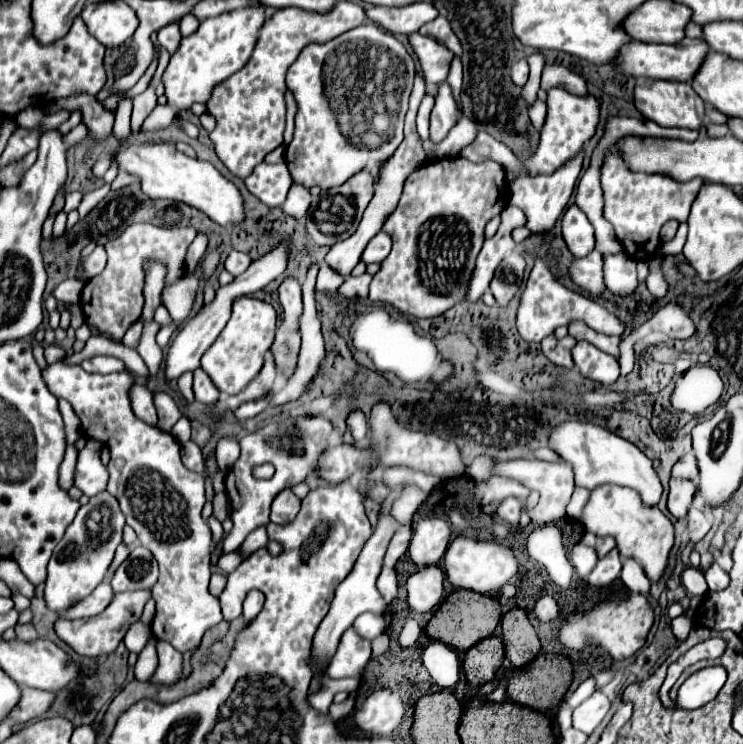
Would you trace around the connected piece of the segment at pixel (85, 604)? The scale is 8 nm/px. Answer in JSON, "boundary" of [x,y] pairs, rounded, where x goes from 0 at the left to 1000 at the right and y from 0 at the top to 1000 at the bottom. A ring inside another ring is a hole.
{"boundary":[[[137,782],[118,804],[108,806],[105,812],[100,812],[100,817],[94,817],[86,825],[86,831],[116,831],[116,828],[135,825],[148,812],[151,804],[153,804],[151,788],[145,782]]]}

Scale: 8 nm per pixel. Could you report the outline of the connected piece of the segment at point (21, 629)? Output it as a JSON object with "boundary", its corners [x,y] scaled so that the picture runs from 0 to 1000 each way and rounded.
{"boundary":[[[43,839],[22,841],[19,847],[22,847],[24,860],[30,860],[30,863],[46,863],[46,860],[51,860],[51,858],[54,858],[54,855],[51,855],[51,849],[48,849],[48,844],[46,844]]]}

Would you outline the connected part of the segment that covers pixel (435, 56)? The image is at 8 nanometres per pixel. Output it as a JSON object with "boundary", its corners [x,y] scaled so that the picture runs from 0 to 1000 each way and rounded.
{"boundary":[[[563,43],[552,46],[549,51],[552,51],[552,62],[555,62],[555,67],[563,75],[563,83],[568,89],[571,108],[576,113],[579,110],[590,113],[590,110],[600,108],[611,73],[600,62],[595,62],[587,54],[581,54],[576,48],[568,48]]]}

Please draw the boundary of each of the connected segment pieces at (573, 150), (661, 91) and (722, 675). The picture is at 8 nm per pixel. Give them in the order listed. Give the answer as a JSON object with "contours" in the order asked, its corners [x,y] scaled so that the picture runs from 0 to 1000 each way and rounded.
{"contours":[[[[743,118],[738,124],[738,153],[735,164],[727,175],[727,194],[721,207],[708,215],[708,226],[713,234],[743,234],[754,220],[759,220],[764,212],[778,207],[783,196],[799,183],[802,167],[805,167],[808,142],[799,129],[775,129],[762,124],[759,118]]],[[[883,108],[878,116],[859,113],[853,121],[853,140],[859,151],[888,167],[902,172],[926,172],[926,175],[942,175],[948,161],[948,134],[934,124],[929,110],[899,110],[899,108]]],[[[972,895],[945,898],[942,903],[931,906],[913,927],[913,941],[894,944],[894,949],[915,949],[923,954],[942,952],[964,938],[969,925],[977,917],[977,901]]]]}

